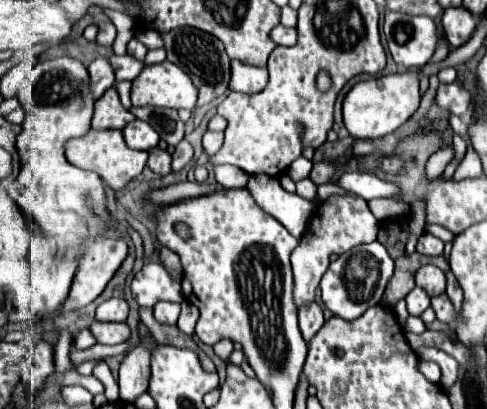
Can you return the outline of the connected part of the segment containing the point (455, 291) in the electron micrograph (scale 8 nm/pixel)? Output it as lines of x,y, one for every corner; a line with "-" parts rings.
447,271
445,275
447,275
447,295
449,295
451,303
455,305
455,311
459,313
461,311
461,303
463,303
463,291
461,291
461,287
459,287
453,271

